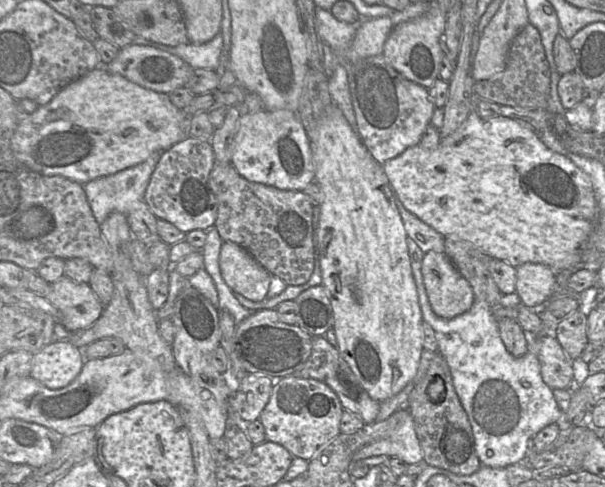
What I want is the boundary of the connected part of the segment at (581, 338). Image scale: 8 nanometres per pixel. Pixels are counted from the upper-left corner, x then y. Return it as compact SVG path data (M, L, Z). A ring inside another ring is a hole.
M579 310L562 319L556 327L555 338L573 361L580 358L588 344L587 319Z

